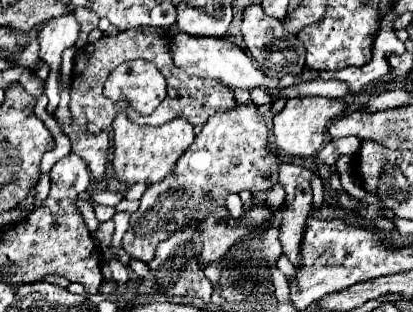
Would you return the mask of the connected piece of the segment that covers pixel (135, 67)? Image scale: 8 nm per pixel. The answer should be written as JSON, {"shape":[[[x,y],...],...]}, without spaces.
{"shape":[[[126,61],[110,73],[104,95],[110,101],[130,103],[140,115],[150,115],[166,97],[166,79],[148,61]]]}

